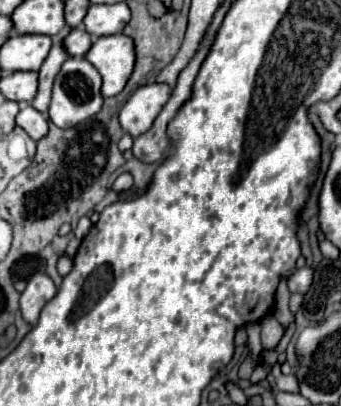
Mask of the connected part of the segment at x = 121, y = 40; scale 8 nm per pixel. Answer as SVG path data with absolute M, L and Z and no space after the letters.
M125 34L101 36L93 42L85 58L99 70L103 78L103 96L117 96L125 88L135 66L133 38Z

